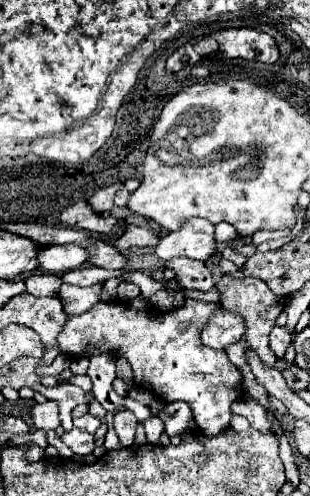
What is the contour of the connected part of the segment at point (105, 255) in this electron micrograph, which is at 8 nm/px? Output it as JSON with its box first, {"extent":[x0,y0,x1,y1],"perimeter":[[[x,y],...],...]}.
{"extent":[89,242,127,270],"perimeter":[[[95,242],[93,260],[89,262],[105,270],[125,270],[127,266],[127,258],[119,250],[115,250],[111,244],[105,244],[105,242],[99,242],[99,246]]]}

